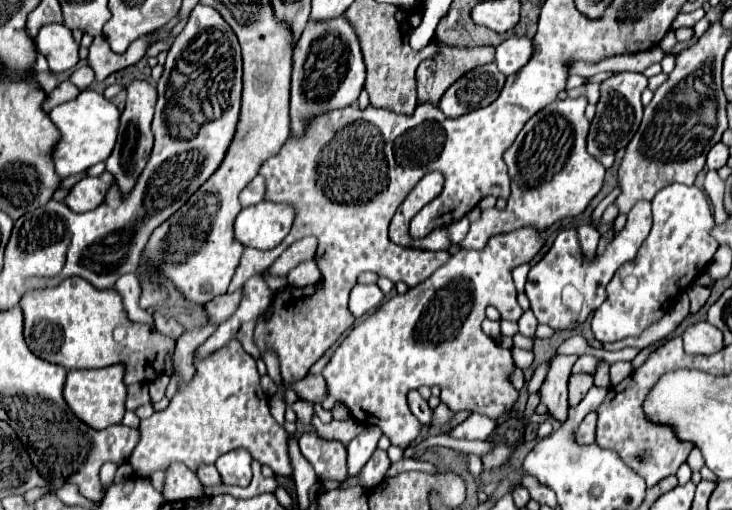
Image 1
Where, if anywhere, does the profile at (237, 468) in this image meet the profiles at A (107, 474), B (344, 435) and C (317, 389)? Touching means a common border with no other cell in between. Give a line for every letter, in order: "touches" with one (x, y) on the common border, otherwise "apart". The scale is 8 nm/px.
A: apart
B: apart
C: apart

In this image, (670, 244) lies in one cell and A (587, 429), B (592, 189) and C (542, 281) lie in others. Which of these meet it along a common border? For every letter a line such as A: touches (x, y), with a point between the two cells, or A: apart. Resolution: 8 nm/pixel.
A: apart
B: apart
C: touches (630, 259)

